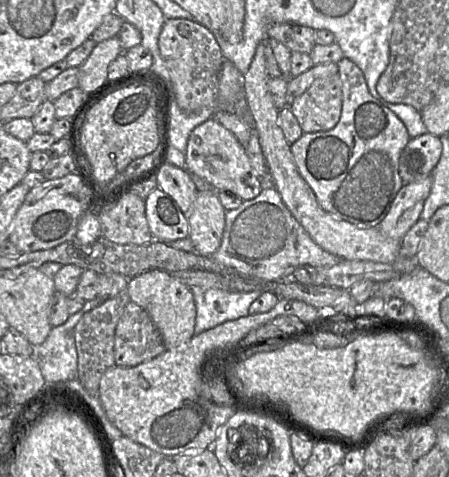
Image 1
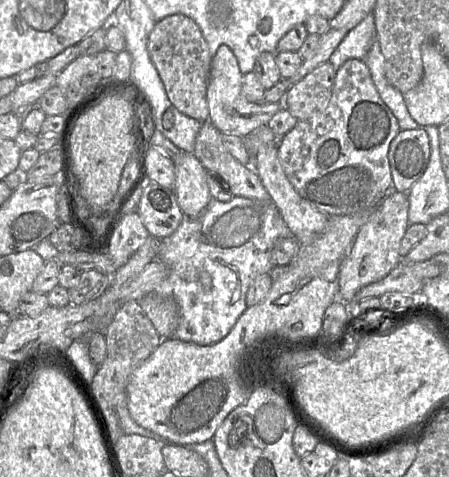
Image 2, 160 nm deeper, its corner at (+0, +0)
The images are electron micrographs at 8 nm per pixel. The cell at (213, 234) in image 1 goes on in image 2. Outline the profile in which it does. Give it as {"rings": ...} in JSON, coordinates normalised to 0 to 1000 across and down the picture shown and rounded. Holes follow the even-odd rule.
{"rings":[[[405,319],[390,342],[388,405],[412,457],[439,457],[472,413],[461,384],[461,356],[432,323]]]}

